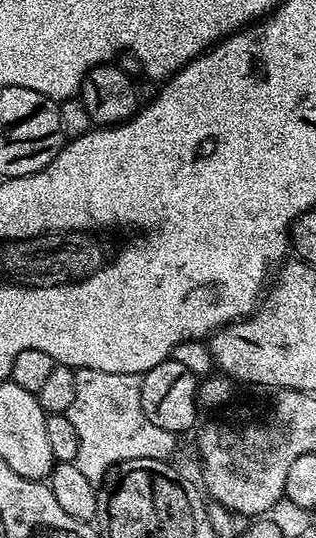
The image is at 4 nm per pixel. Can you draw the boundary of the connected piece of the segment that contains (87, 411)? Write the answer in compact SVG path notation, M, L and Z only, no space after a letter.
M75 370L77 395L73 395L73 407L67 409L69 423L77 431L77 467L89 483L98 486L115 465L129 459L157 459L167 461L175 449L176 434L161 431L161 427L145 419L141 407L142 376L137 373L113 371Z

